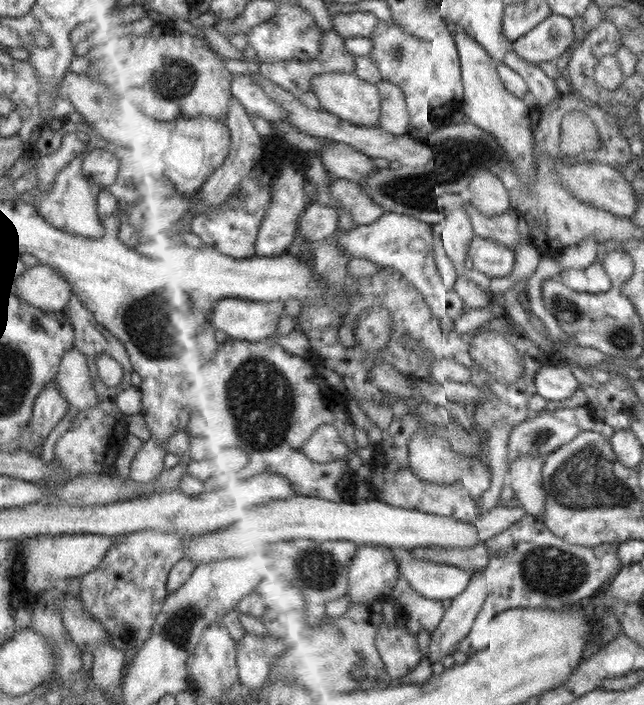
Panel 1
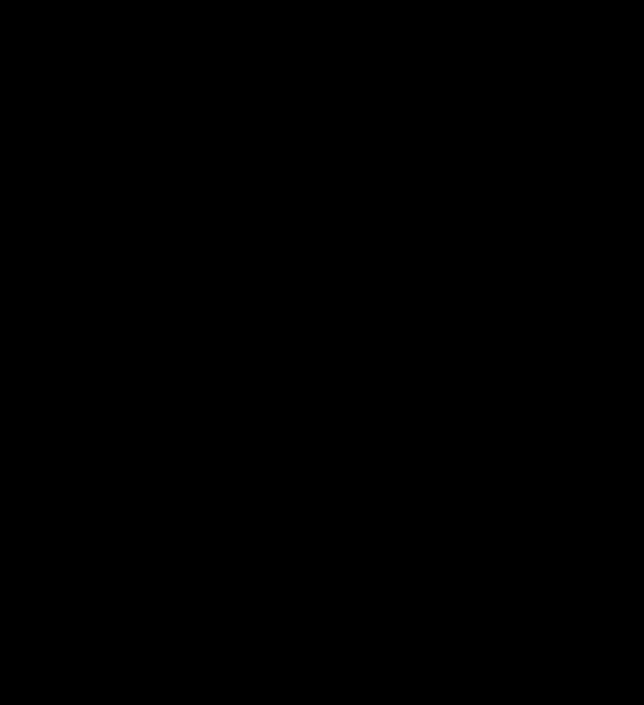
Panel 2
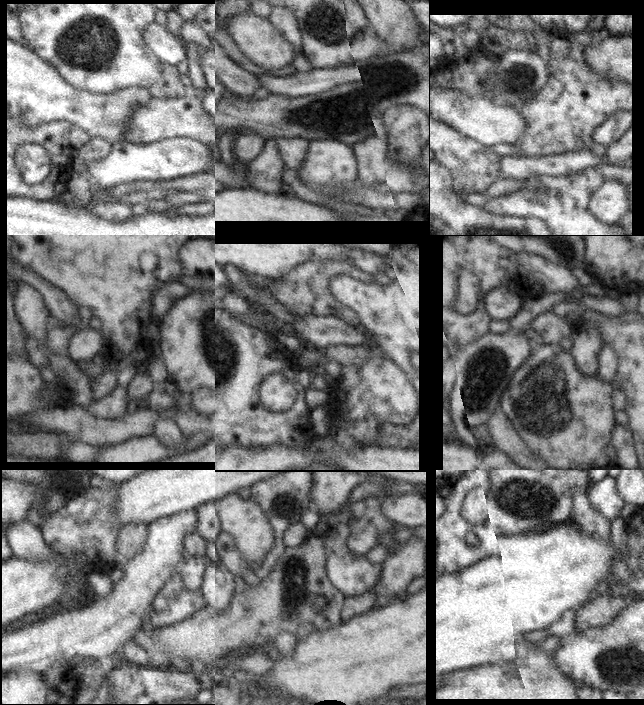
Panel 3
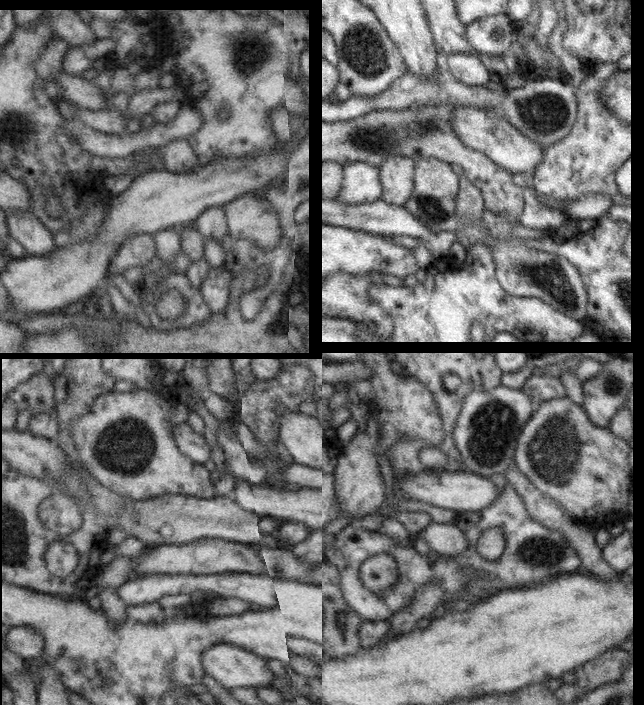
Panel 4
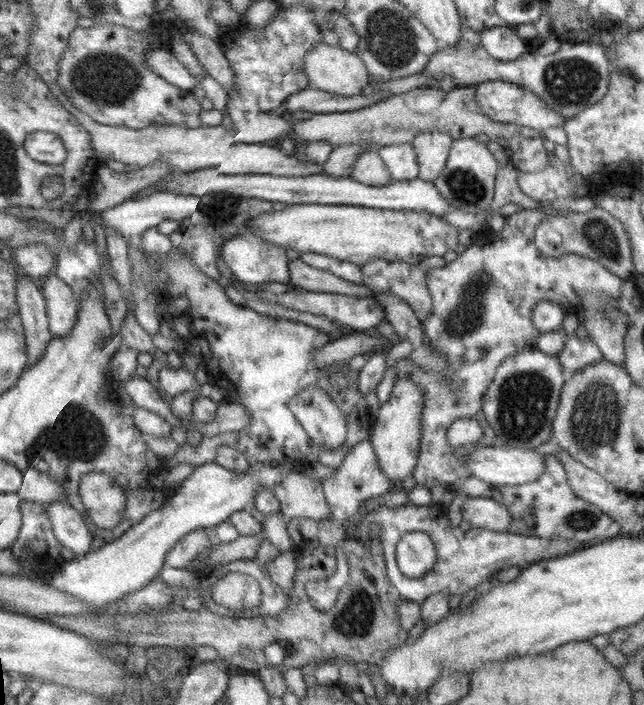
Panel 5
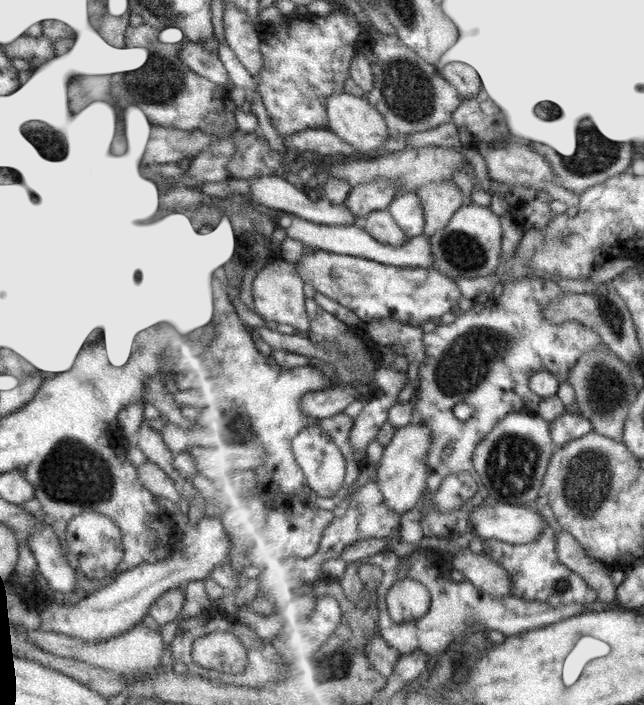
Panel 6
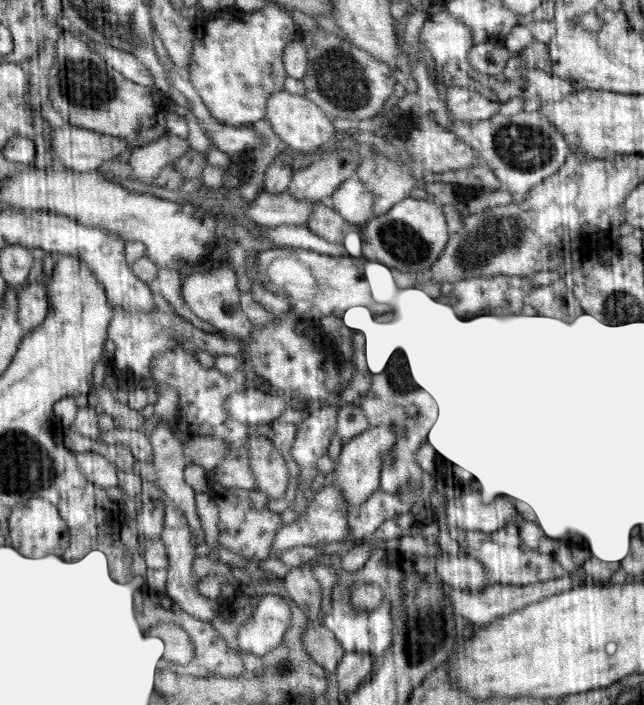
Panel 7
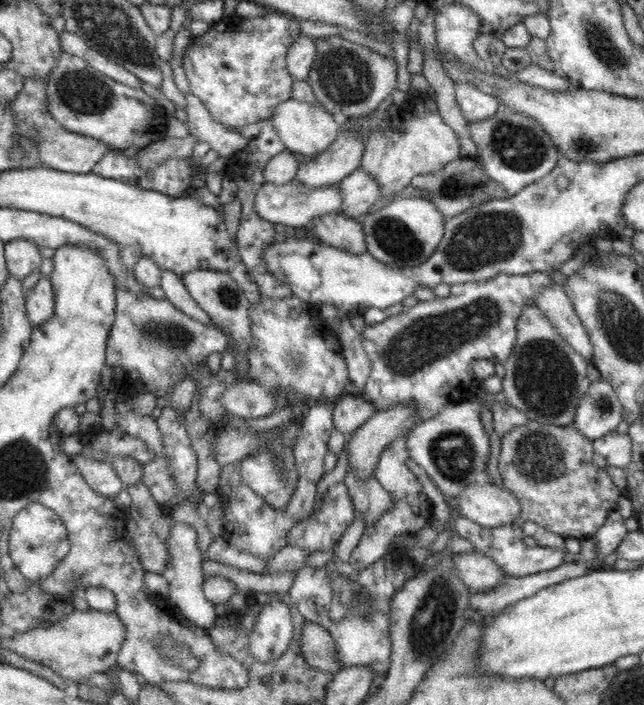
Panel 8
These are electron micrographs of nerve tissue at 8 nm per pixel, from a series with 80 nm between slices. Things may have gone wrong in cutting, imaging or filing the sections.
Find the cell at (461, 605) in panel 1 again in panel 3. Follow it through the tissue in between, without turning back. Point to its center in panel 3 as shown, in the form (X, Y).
(399, 570)

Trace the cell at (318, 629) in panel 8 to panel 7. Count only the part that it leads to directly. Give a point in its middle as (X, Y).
(318, 643)

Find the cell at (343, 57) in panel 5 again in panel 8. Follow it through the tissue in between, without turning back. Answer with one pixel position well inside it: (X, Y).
(306, 131)

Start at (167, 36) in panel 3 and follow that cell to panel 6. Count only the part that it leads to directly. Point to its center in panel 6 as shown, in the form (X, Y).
(199, 61)

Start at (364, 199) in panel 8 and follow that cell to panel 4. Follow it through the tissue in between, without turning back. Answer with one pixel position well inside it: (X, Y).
(361, 186)

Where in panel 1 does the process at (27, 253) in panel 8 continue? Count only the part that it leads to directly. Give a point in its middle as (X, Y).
(43, 287)

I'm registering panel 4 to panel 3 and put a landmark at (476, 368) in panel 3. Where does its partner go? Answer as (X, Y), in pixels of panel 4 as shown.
(490, 419)

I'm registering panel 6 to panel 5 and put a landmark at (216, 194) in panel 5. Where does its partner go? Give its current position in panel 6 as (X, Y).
(246, 227)

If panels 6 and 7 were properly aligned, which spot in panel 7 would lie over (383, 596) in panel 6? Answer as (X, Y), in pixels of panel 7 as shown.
(334, 595)

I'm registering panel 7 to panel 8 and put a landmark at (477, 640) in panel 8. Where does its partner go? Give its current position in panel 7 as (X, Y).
(474, 646)

